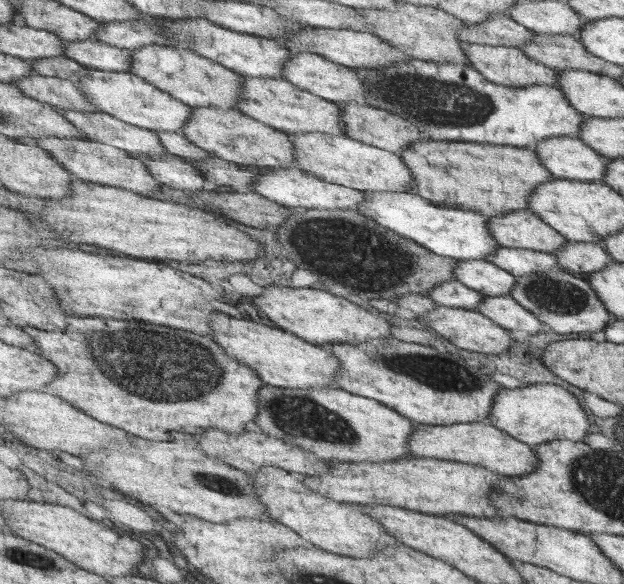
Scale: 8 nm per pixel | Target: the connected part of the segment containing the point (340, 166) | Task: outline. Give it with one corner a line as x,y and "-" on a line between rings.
327,133
289,134
296,150
297,168
312,173
325,182
337,183
364,192
406,192
411,190
414,176
398,154
358,142
346,135

